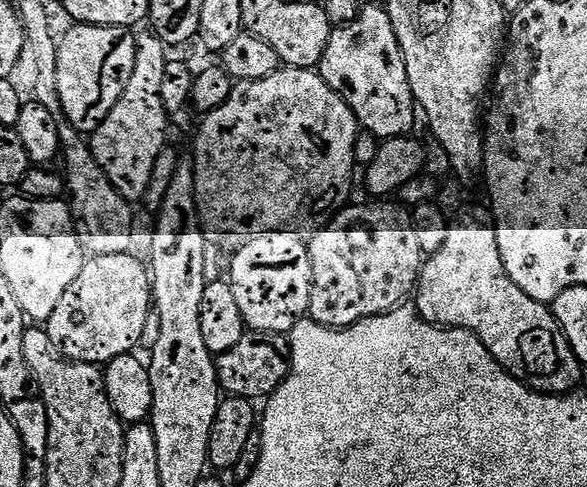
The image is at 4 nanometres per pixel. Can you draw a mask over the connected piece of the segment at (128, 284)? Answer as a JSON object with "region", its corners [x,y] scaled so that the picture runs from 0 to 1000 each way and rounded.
{"region":[[[228,522],[157,526],[140,548],[90,647],[77,663],[85,702],[114,741],[148,737],[155,749],[181,749],[210,727],[228,723],[261,634],[256,559]]]}

